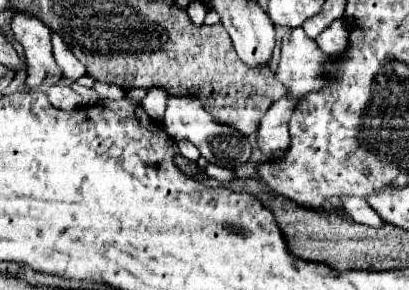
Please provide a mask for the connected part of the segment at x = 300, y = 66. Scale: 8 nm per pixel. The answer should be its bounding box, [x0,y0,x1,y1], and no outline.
[276,29,342,95]

